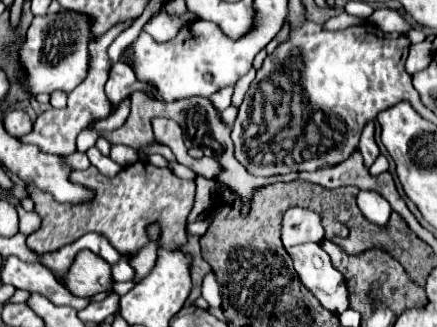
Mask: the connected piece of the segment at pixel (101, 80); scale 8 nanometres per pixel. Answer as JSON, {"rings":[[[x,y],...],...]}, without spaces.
{"rings":[[[128,19],[124,23],[116,23],[114,27],[110,27],[104,35],[94,37],[90,41],[90,69],[86,79],[68,95],[68,107],[66,109],[48,109],[42,115],[38,115],[38,119],[34,121],[34,129],[22,137],[20,141],[26,145],[36,145],[42,153],[54,153],[54,155],[70,155],[76,151],[76,137],[78,133],[90,125],[92,119],[96,117],[108,117],[110,115],[110,101],[104,93],[104,85],[110,77],[110,69],[112,69],[112,61],[108,57],[108,47],[112,45],[112,41],[124,31],[128,29],[136,19]]]}

